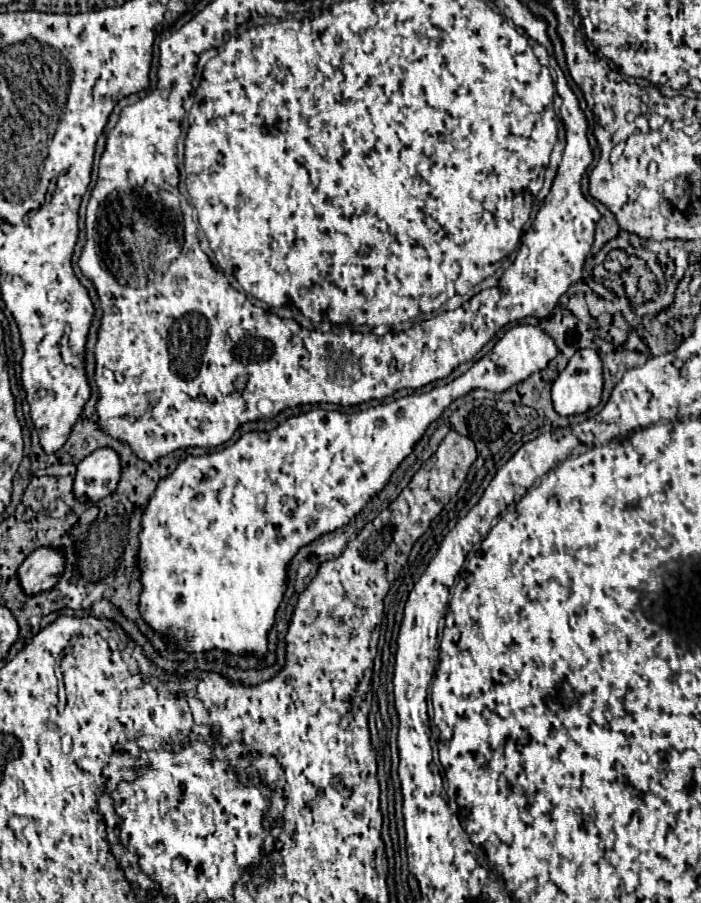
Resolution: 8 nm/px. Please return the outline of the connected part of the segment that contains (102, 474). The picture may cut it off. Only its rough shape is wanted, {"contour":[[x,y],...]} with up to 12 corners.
{"contour":[[108,447],[78,463],[72,493],[96,503],[116,489],[120,457]]}

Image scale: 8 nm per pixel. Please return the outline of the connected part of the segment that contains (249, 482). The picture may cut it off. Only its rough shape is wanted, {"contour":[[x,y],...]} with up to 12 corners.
{"contour":[[514,325],[472,369],[188,455],[142,511],[144,623],[268,653],[298,549],[474,389],[546,369]]}

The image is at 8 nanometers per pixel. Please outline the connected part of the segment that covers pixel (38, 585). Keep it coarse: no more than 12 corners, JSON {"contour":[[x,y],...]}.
{"contour":[[48,547],[36,549],[18,567],[26,595],[56,585],[64,559]]}

